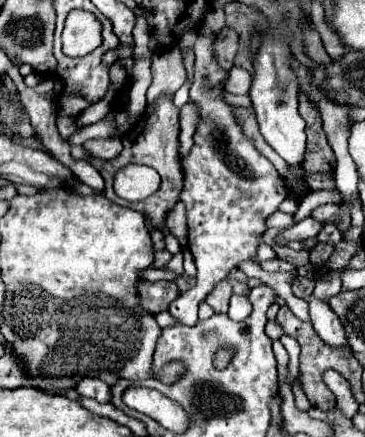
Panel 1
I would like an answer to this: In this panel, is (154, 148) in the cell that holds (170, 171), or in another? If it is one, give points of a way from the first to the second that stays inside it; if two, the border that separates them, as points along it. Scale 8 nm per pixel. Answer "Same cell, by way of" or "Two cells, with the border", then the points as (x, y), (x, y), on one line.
Same cell, by way of (166, 169)

